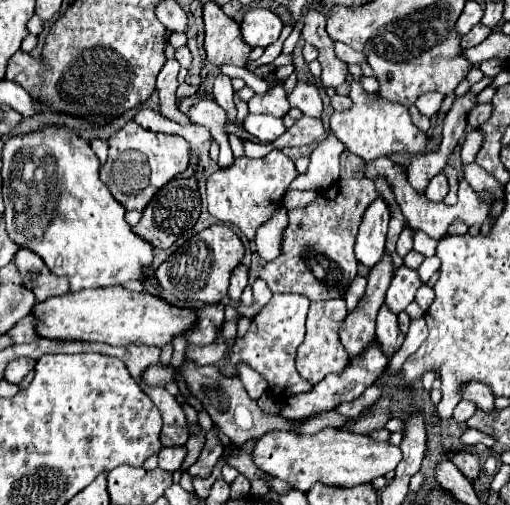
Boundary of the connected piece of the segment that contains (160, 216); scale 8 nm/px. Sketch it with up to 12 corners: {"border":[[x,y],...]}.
{"border":[[173,178],[133,230],[169,248],[195,226],[197,180]]}

